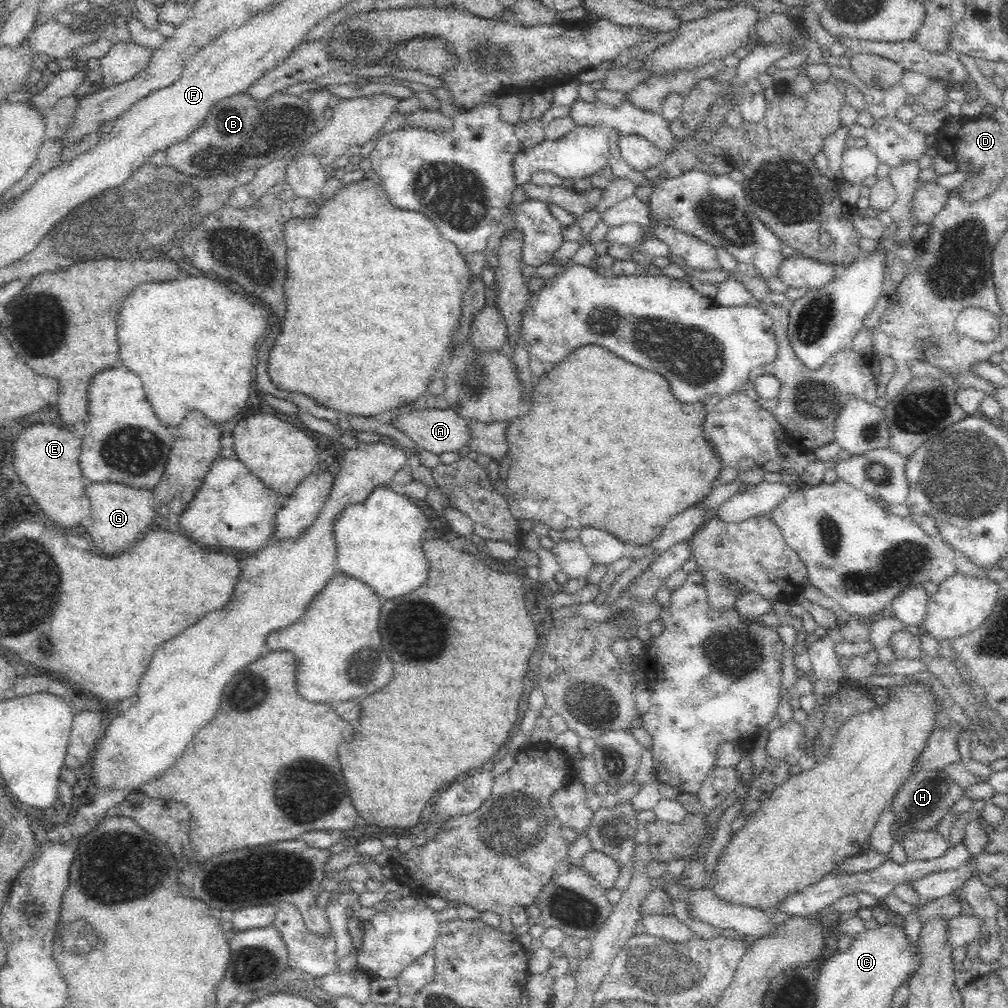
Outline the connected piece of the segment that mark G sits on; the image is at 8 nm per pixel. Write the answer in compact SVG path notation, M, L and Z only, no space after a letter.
M90 482L88 496L92 500L92 526L88 530L102 552L114 554L128 548L144 536L148 524L154 518L150 490L140 490L120 482Z

